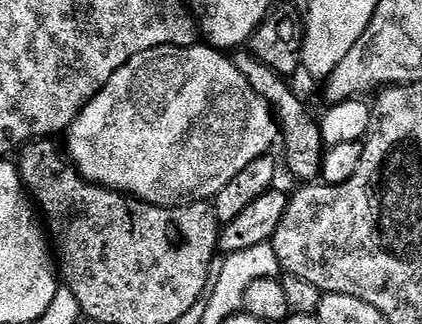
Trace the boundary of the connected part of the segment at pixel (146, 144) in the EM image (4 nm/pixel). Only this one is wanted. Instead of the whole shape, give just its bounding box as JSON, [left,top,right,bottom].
[64,43,279,209]

